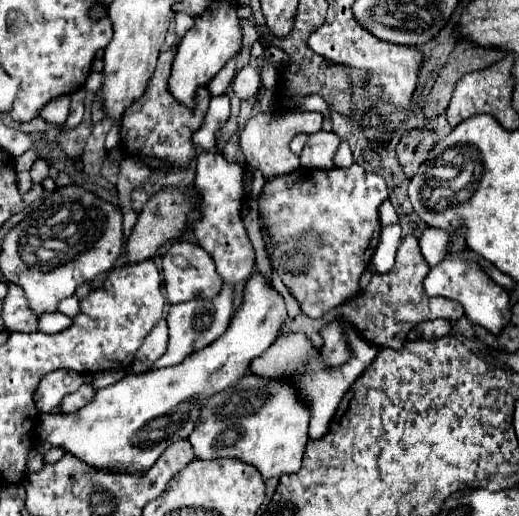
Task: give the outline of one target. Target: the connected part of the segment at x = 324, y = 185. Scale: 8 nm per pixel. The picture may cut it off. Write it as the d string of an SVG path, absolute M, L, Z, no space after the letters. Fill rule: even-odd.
M357 163L349 169L295 169L287 175L279 175L267 179L263 193L259 197L259 219L263 227L267 227L271 237L271 267L279 271L283 267L281 281L289 289L289 293L301 305L301 311L317 319L333 307L353 299L359 293L359 279L371 263L375 253L381 221L379 221L379 205L389 197L389 189L383 177L375 173L363 171Z

